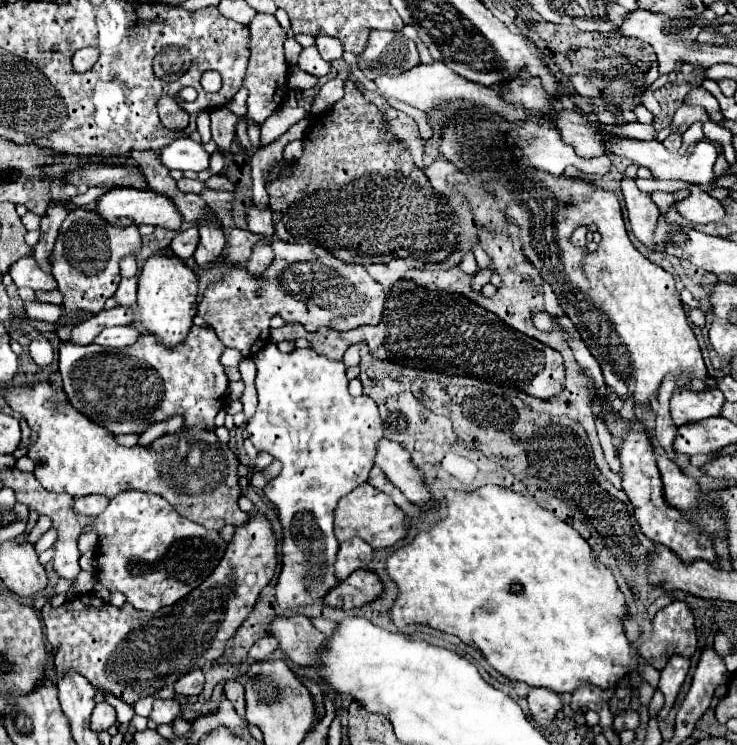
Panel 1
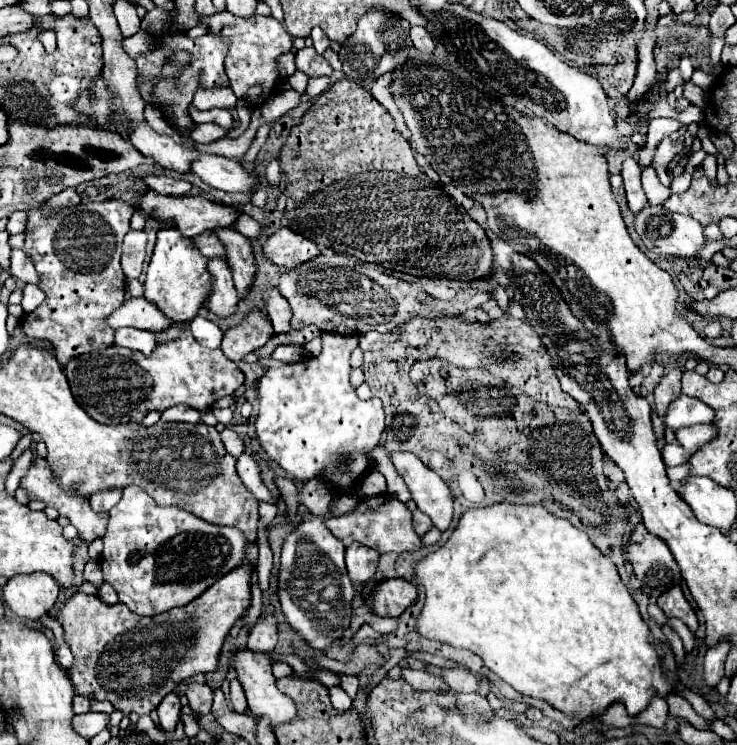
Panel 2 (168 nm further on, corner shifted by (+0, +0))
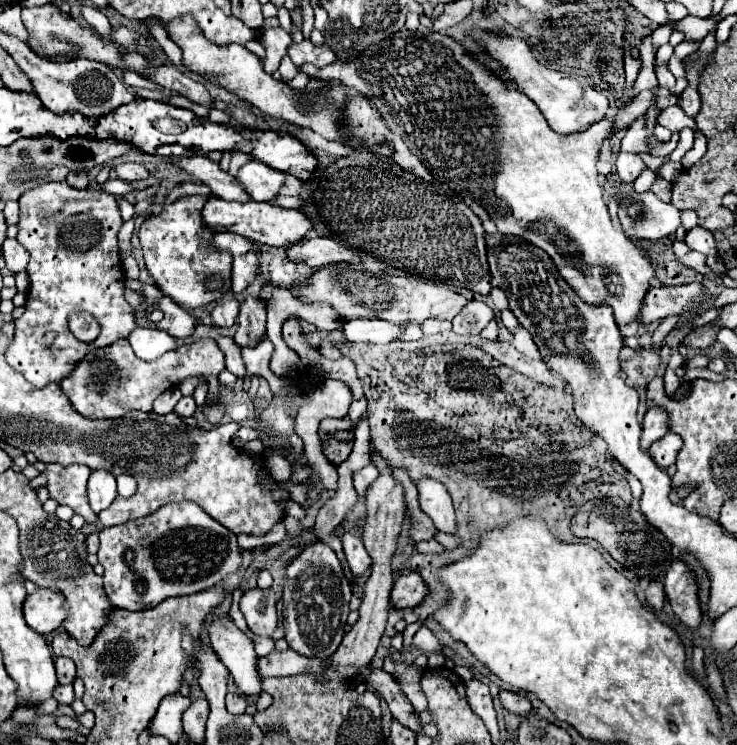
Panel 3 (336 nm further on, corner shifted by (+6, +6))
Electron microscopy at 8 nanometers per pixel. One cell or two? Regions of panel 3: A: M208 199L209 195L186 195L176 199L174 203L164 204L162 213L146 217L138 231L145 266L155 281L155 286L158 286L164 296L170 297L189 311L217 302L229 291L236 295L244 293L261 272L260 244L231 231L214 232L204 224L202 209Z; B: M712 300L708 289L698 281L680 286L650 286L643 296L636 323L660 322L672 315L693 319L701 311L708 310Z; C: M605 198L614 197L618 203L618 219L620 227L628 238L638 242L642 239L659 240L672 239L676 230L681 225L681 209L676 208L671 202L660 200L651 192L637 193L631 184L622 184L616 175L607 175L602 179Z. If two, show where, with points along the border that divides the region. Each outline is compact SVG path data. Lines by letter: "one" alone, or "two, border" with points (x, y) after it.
A: two, border (214, 232), (211, 236), (211, 242), (217, 248), (228, 249), (231, 252), (230, 290)
B: one
C: one

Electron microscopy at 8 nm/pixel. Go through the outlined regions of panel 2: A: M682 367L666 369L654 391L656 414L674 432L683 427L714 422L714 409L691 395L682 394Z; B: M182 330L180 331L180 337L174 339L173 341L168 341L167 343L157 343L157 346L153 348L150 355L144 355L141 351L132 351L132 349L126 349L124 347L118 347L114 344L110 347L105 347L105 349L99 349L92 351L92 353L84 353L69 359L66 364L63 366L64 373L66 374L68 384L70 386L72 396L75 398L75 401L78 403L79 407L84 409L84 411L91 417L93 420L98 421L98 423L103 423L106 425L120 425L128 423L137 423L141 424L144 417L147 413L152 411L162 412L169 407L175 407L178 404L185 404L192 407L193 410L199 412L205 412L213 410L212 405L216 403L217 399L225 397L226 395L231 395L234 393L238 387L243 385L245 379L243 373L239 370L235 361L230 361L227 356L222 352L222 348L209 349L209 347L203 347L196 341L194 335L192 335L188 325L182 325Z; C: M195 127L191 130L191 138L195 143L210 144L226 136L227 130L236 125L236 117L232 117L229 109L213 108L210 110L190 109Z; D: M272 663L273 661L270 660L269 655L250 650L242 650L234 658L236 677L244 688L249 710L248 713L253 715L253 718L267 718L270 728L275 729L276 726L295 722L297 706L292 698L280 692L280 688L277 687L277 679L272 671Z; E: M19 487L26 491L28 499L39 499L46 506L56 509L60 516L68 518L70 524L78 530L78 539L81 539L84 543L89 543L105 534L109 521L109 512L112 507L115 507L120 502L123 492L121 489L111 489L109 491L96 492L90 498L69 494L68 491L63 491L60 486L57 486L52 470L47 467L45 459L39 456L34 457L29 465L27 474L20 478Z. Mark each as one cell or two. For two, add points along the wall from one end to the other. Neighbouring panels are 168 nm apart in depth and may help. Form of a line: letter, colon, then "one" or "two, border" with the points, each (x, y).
A: two, border (681, 394), (667, 406), (664, 422)
B: one
C: two, border (195, 124), (214, 122), (226, 130)
D: one
E: two, border (89, 498), (89, 506), (94, 511), (108, 512)

